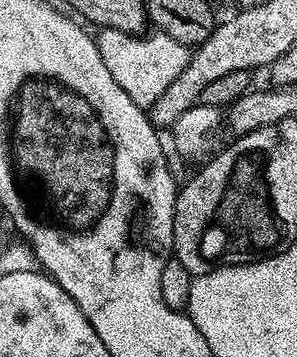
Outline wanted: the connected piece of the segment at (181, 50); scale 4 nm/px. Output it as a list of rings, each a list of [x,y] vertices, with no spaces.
[[[105,27],[98,34],[97,42],[105,69],[113,73],[113,81],[117,81],[117,85],[121,85],[121,89],[125,89],[137,104],[142,104],[143,99],[154,100],[177,79],[191,60],[192,52],[185,45],[162,33],[130,35],[116,27]]]

